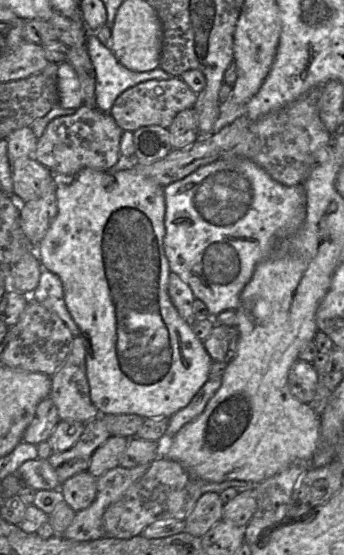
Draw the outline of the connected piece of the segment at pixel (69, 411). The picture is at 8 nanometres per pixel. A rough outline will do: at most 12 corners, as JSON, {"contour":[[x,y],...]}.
{"contour":[[73,339],[51,379],[60,420],[101,417],[90,395],[86,347]]}

